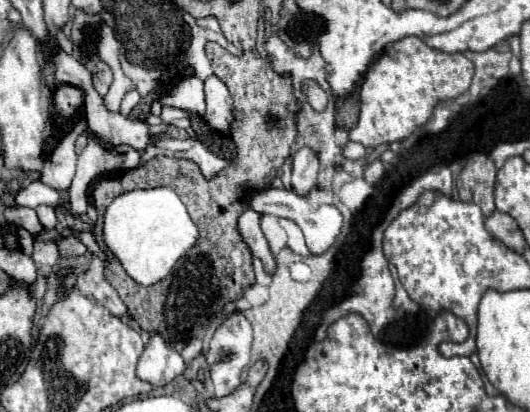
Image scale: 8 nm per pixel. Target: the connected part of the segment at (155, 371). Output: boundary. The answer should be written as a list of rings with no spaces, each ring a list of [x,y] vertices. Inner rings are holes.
[[[157,332],[151,334],[137,362],[137,376],[151,382],[153,386],[163,386],[183,372],[185,372],[183,356],[175,348],[167,346],[161,334]]]

